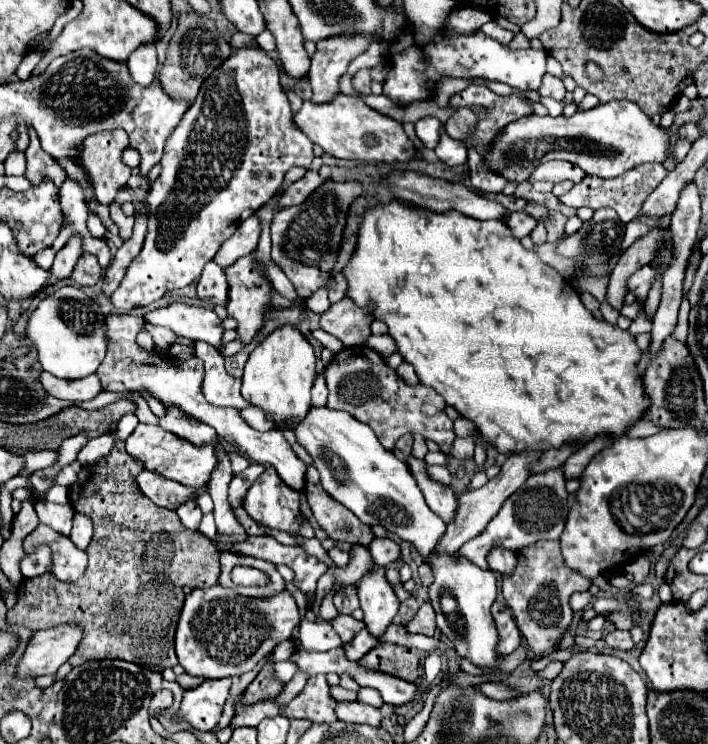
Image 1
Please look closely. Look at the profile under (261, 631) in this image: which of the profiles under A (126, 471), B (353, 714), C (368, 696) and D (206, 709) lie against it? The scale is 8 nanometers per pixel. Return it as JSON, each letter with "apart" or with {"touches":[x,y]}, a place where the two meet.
{"A":{"touches":[175,630]},"B":"apart","C":"apart","D":{"touches":[217,679]}}

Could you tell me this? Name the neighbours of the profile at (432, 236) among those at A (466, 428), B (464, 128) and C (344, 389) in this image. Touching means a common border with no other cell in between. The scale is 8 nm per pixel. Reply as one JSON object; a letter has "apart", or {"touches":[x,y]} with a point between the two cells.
{"A":{"touches":[470,419]},"B":"apart","C":{"touches":[435,390]}}

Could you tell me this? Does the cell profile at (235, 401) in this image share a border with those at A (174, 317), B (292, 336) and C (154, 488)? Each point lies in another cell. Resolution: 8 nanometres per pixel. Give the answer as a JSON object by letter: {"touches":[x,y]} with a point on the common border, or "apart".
{"A":{"touches":[211,345]},"B":{"touches":[241,393]},"C":"apart"}

